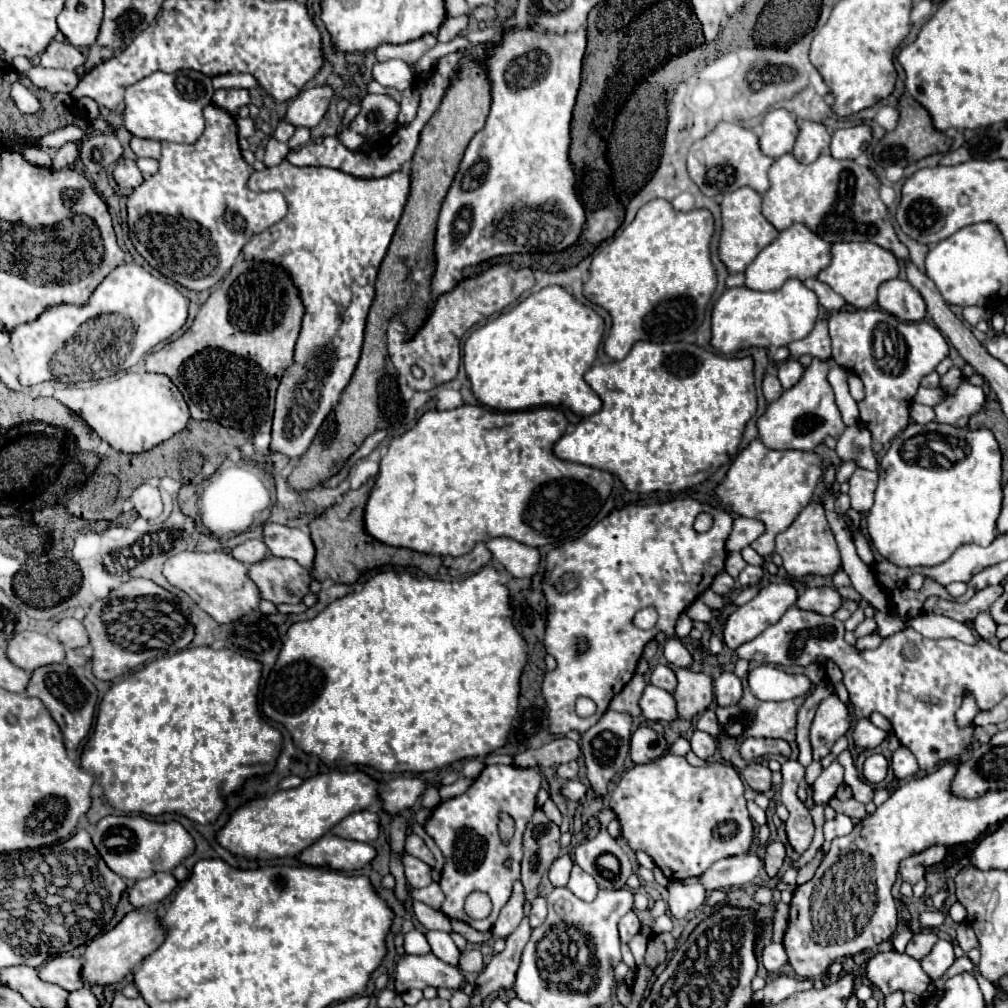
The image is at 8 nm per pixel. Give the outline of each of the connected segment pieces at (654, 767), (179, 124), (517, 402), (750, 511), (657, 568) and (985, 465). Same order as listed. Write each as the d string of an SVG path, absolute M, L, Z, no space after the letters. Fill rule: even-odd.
M664 754L654 762L630 768L614 788L610 796L610 808L622 826L628 846L636 852L646 852L668 880L686 880L700 876L716 860L744 854L752 846L754 826L746 810L744 782L738 770L728 762L710 760L710 764L692 766L682 756Z
M180 70L174 74L154 72L140 82L126 88L124 126L136 138L168 140L168 142L196 142L204 132L202 110L212 102L210 76L194 70Z
M546 286L474 330L464 342L464 368L472 382L474 396L488 408L526 410L536 406L564 406L580 416L590 416L602 408L602 400L586 384L584 374L596 360L602 336L604 318L592 306L580 304L562 286Z
M756 438L748 444L746 450L736 456L726 474L726 480L716 488L716 494L736 514L746 518L758 518L766 524L766 532L752 544L752 548L762 558L766 558L774 552L776 534L784 532L796 520L802 508L808 506L822 474L822 460L816 452L772 450L766 448L760 438Z
M680 498L670 500L662 504L628 504L624 508L612 510L606 518L602 518L594 528L590 528L584 536L566 542L558 548L554 548L546 556L546 576L542 590L548 600L548 622L546 622L546 636L544 646L546 652L552 654L558 662L558 668L554 672L548 672L544 676L542 694L550 708L550 730L554 734L566 734L570 730L586 732L590 726L598 722L598 718L606 712L610 700L622 692L622 686L630 682L634 676L636 664L642 656L644 646L654 640L658 632L664 632L666 636L674 636L674 624L678 616L702 594L710 588L716 574L724 570L726 562L726 540L732 532L734 518L730 512L698 502L694 498ZM700 512L710 512L714 516L714 524L708 532L698 534L694 530L694 518ZM654 606L658 612L658 622L652 630L638 630L632 624L632 618L638 610ZM576 638L588 640L588 652L578 654L576 652ZM580 696L588 696L596 702L598 710L590 718L578 718L574 712L574 702Z
M928 422L928 424L908 424L898 436L894 436L894 440L890 442L890 448L884 452L884 456L880 458L880 468L878 468L878 488L876 488L876 498L874 498L874 506L866 518L868 522L868 534L872 544L876 546L876 550L890 560L892 564L898 564L902 568L916 568L916 566L936 566L942 564L944 560L948 560L954 550L962 544L978 544L978 546L986 546L990 544L998 530L996 530L996 520L1000 516L1000 508L1002 508L1002 452L1000 446L994 438L994 434L988 428L980 428L980 430L970 430L970 428L958 428L958 426L950 426L950 424L940 424L940 422ZM936 444L944 444L944 450L936 450Z

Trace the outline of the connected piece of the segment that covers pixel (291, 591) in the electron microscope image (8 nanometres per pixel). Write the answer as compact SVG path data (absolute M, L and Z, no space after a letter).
M270 556L250 566L250 578L260 588L264 600L278 604L298 604L310 592L310 570L288 558Z

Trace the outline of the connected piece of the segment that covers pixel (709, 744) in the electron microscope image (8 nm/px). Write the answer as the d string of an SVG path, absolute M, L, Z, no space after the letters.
M696 730L694 736L692 736L692 740L690 740L690 744L692 744L692 752L698 758L702 758L702 760L708 760L708 758L716 756L716 748L718 748L716 740L710 734L706 734L706 732Z

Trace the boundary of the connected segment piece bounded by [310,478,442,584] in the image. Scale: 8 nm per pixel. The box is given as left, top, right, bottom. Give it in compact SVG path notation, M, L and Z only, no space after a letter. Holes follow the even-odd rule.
M374 478L368 480L364 486L360 486L358 490L350 490L348 494L344 494L342 504L334 504L332 508L328 508L322 516L318 516L310 524L312 540L314 540L314 546L316 546L316 560L314 560L312 576L320 582L334 580L334 582L340 582L340 584L354 584L364 570L380 568L380 566L386 566L386 564L390 564L390 566L418 566L428 576L436 576L438 568L442 566L440 556L420 554L420 552L414 552L414 550L408 550L408 548L386 546L386 544L378 542L376 538L372 538L370 534L366 536L364 508L366 508L366 500L370 496L372 484L374 484ZM356 530L358 530L358 544L354 546L350 538L356 538Z

